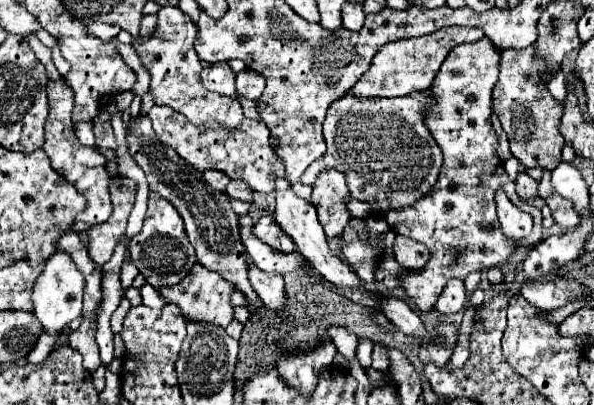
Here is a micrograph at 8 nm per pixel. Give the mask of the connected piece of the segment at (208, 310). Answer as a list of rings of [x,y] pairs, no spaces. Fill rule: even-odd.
[[[197,263],[189,271],[189,275],[181,283],[177,283],[177,287],[161,289],[159,293],[169,303],[179,305],[185,319],[201,319],[201,321],[207,321],[207,323],[217,323],[221,327],[227,327],[233,321],[233,303],[231,303],[233,291],[235,291],[233,283],[225,281],[219,273],[213,273],[213,271],[209,271],[209,269],[205,269]]]

